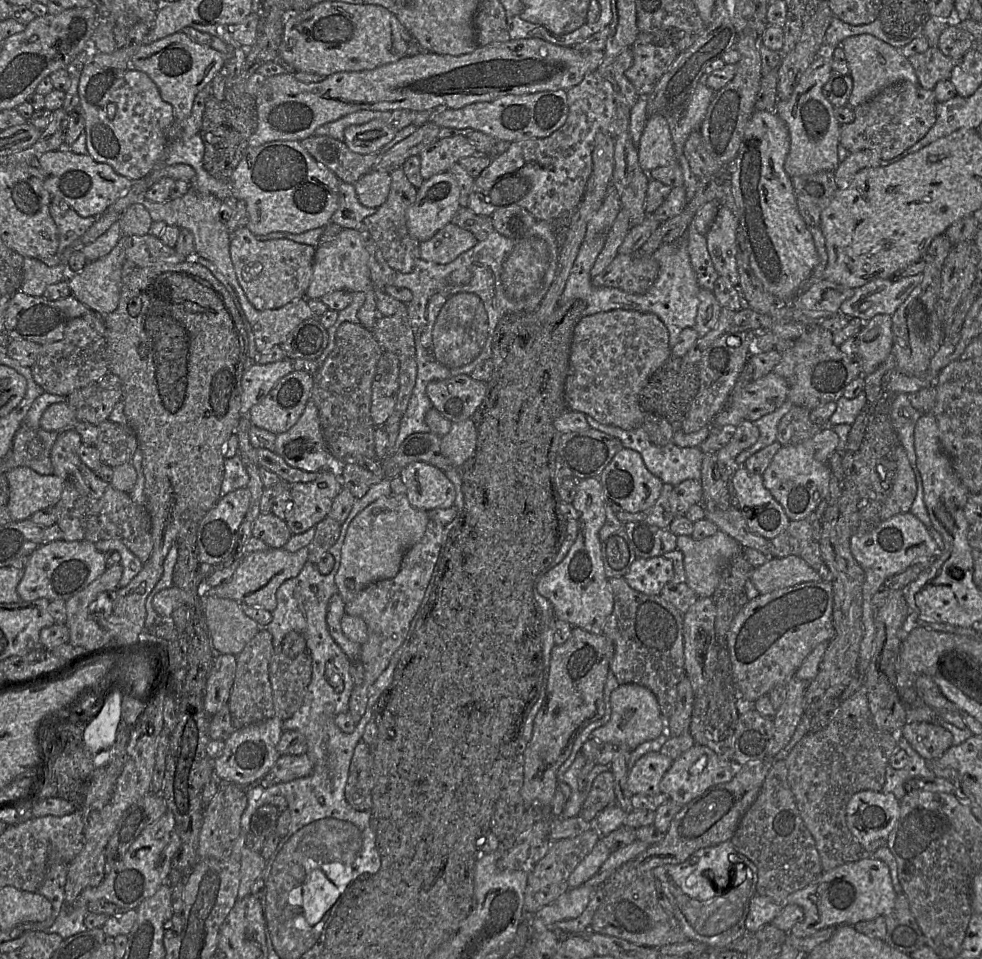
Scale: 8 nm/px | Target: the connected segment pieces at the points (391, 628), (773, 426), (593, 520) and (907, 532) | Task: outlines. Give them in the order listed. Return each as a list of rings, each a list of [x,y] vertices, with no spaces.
[[[430,520],[421,540],[405,553],[400,570],[395,577],[368,585],[352,601],[345,604],[345,612],[361,617],[368,630],[368,639],[361,646],[360,651],[360,660],[364,667],[363,682],[354,685],[349,700],[348,712],[356,724],[365,713],[369,689],[387,668],[392,655],[405,640],[441,552],[443,531],[444,525]]]
[[[787,399],[775,411],[764,415],[753,423],[758,427],[760,436],[755,444],[741,452],[734,461],[734,466],[740,466],[754,453],[777,441],[778,425],[782,417],[788,413],[794,404]]]
[[[599,477],[581,480],[571,504],[579,512],[577,538],[561,563],[540,579],[537,589],[553,605],[556,619],[590,633],[603,633],[604,624],[614,608],[614,597],[604,571],[599,538],[599,531],[606,521],[604,492]]]
[[[910,511],[909,512],[904,512],[904,513],[898,513],[895,514],[893,516],[891,516],[890,518],[886,519],[886,520],[881,520],[874,528],[869,529],[867,531],[856,531],[851,539],[850,539],[850,550],[851,553],[853,555],[853,557],[855,558],[855,560],[859,563],[859,565],[862,567],[864,573],[865,573],[865,579],[864,579],[864,583],[862,586],[862,616],[861,616],[861,620],[862,620],[862,626],[863,626],[863,637],[860,643],[860,650],[859,650],[859,658],[858,658],[858,673],[863,675],[863,685],[864,685],[864,674],[866,673],[866,669],[869,666],[870,660],[871,660],[871,656],[872,656],[872,646],[873,646],[873,641],[874,641],[874,637],[875,637],[875,612],[876,612],[876,607],[872,604],[872,597],[875,594],[875,592],[879,589],[879,587],[881,585],[884,584],[885,581],[887,581],[889,578],[891,578],[892,576],[899,574],[903,571],[906,570],[906,568],[908,568],[910,565],[915,564],[915,563],[919,563],[925,560],[933,560],[939,553],[937,544],[935,542],[935,540],[933,539],[933,537],[931,536],[928,528],[925,526],[925,524],[918,519],[914,514],[912,514]]]

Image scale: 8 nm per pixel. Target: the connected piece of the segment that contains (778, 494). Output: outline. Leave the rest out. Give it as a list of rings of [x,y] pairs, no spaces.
[[[830,427],[822,428],[813,437],[793,445],[782,446],[763,476],[763,484],[783,507],[790,521],[799,521],[815,512],[826,498],[832,475],[829,457],[836,451],[838,434]]]

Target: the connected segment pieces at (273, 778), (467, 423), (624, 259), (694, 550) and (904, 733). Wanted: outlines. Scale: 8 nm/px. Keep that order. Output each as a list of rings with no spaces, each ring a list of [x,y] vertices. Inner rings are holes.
[[[306,753],[302,755],[281,755],[257,784],[262,787],[270,787],[289,782],[310,775],[313,768],[314,764]]]
[[[473,419],[452,423],[451,430],[441,438],[443,455],[456,468],[461,468],[475,452],[477,431]]]
[[[618,254],[600,274],[592,277],[592,284],[643,294],[651,288],[658,274],[659,264],[652,255]]]
[[[717,531],[702,540],[677,536],[677,549],[684,556],[686,583],[698,597],[712,597],[726,564],[744,548],[728,534]]]
[[[906,722],[897,735],[905,738],[911,747],[926,761],[937,760],[953,745],[953,735],[939,722]]]

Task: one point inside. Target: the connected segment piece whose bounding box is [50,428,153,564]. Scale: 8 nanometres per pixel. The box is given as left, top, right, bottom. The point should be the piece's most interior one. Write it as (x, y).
(89, 509)

